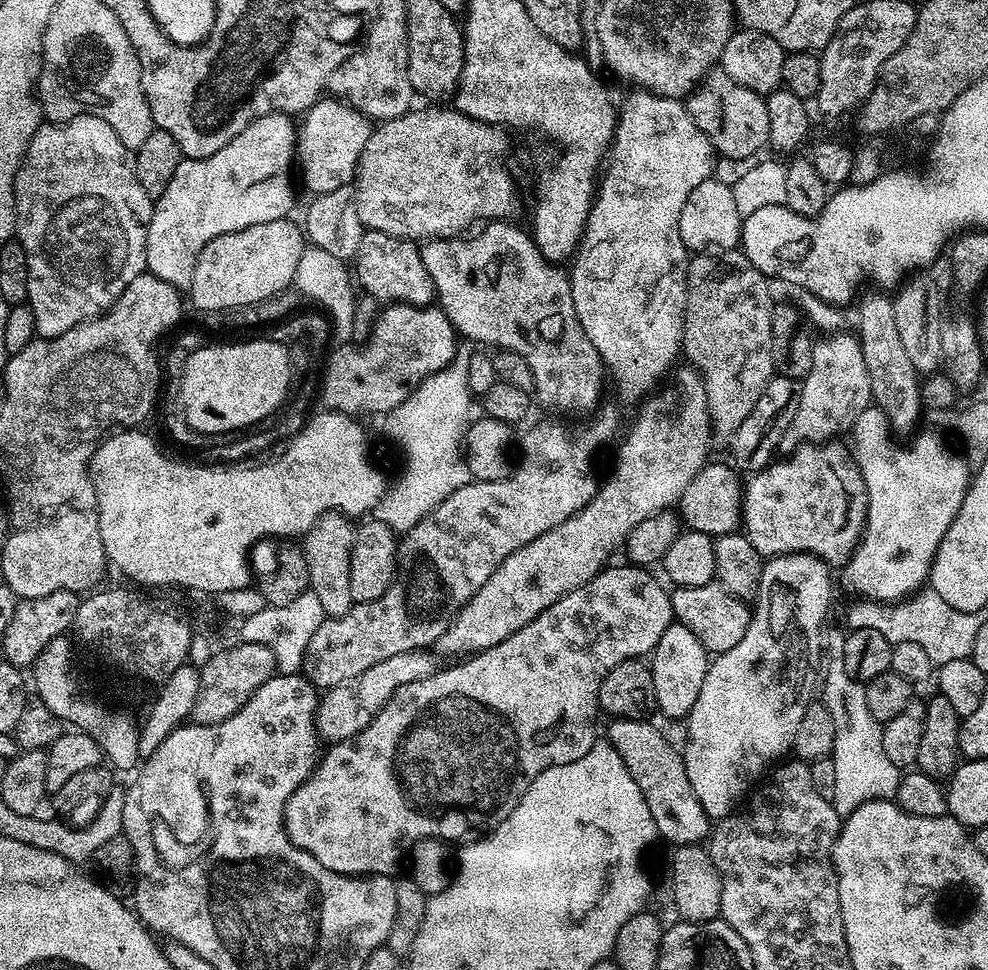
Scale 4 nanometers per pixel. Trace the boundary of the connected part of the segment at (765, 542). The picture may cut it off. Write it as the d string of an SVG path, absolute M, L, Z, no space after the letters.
M833 438L800 444L793 452L787 453L783 458L773 459L768 467L747 477L743 485L742 531L760 556L771 558L795 552L809 552L829 566L843 566L852 557L860 542L860 535L864 533L868 491L852 456L851 447L847 443L839 444L840 442Z

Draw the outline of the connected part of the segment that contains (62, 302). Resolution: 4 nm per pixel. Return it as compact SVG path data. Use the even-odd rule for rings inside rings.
M75 116L65 124L55 122L41 123L40 129L30 138L30 146L24 155L22 166L16 175L14 182L14 198L16 199L16 231L15 239L19 240L22 250L26 250L26 262L28 263L28 299L26 301L36 319L36 334L40 338L51 338L58 334L66 334L79 324L85 324L88 320L94 320L97 316L104 315L116 299L138 278L146 268L146 234L152 217L153 197L142 190L142 182L138 182L136 173L136 157L133 149L126 147L122 138L114 134L110 122L102 122L97 116Z

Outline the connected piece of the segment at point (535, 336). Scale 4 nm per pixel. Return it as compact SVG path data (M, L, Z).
M490 220L481 227L484 229L477 236L425 240L419 245L422 266L426 266L430 282L434 282L438 306L448 315L448 321L463 339L473 340L480 346L493 344L493 349L522 354L522 358L526 358L526 366L530 366L534 374L534 396L539 407L541 404L552 411L549 413L563 414L565 417L587 417L595 413L601 403L604 376L606 380L604 362L594 342L586 338L582 322L578 322L569 273L565 269L563 272L559 263L547 260L531 235L512 223L516 222Z

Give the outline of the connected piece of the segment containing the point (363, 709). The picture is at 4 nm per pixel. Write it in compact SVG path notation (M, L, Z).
M428 650L394 654L394 658L386 658L370 666L370 670L362 670L358 678L327 689L316 706L316 735L328 746L354 738L363 728L370 726L382 706L386 706L386 702L390 702L392 695L402 686L410 686L410 682L433 676L438 670L435 659L437 657Z

